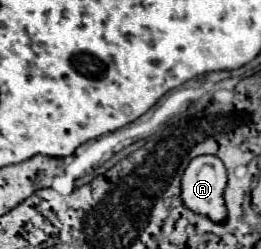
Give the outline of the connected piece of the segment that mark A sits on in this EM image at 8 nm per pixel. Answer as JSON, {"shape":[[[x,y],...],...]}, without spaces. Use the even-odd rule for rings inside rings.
{"shape":[[[217,155],[195,157],[181,179],[181,201],[187,209],[203,215],[215,223],[227,217],[223,191],[227,185],[227,171]]]}

